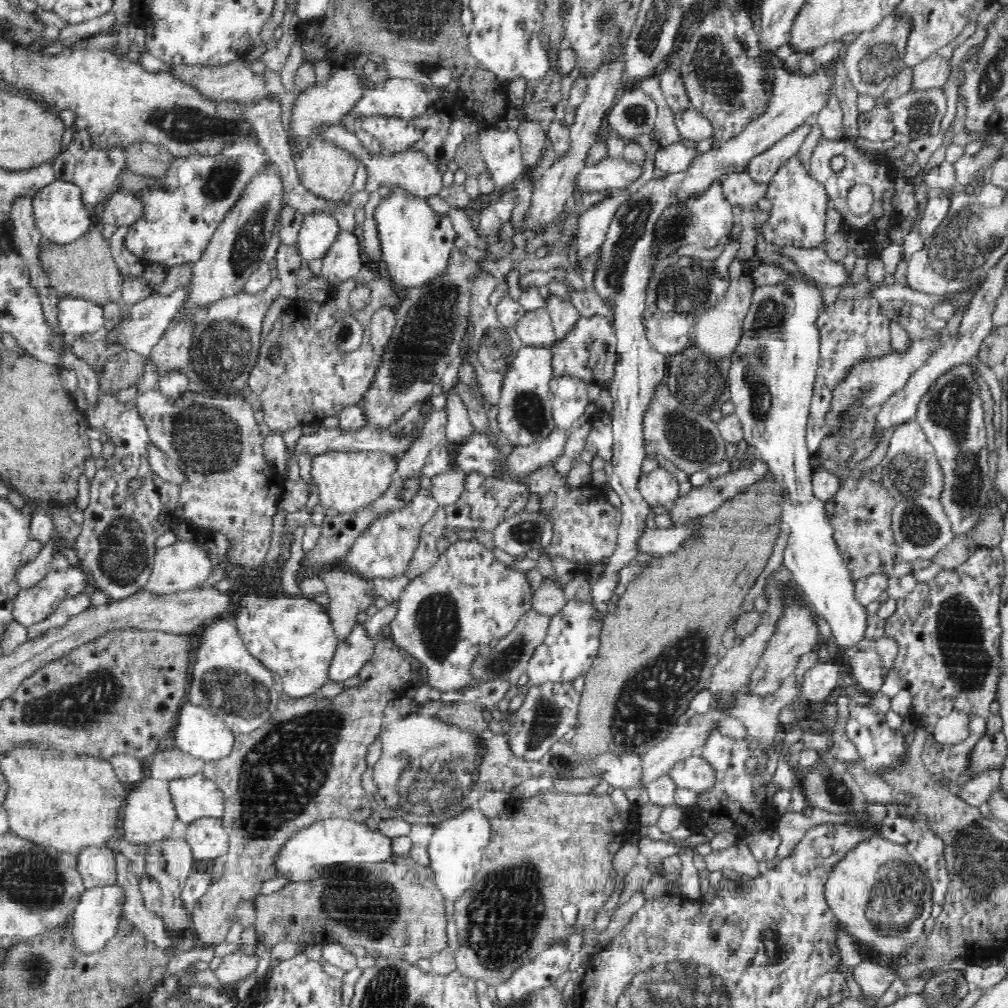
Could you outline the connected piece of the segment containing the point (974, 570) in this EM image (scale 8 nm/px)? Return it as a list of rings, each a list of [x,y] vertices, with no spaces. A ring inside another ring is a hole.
[[[980,548],[958,567],[944,569],[926,583],[920,582],[910,596],[898,601],[896,614],[887,619],[885,634],[894,637],[899,646],[894,666],[911,695],[911,722],[923,727],[927,733],[921,758],[930,776],[942,788],[948,788],[948,782],[960,785],[974,782],[982,772],[975,767],[975,751],[978,742],[988,734],[990,704],[997,700],[998,645],[1001,637],[999,606],[1005,574],[1001,548]],[[954,710],[962,710],[969,715],[971,736],[962,744],[942,744],[935,738],[938,722]]]

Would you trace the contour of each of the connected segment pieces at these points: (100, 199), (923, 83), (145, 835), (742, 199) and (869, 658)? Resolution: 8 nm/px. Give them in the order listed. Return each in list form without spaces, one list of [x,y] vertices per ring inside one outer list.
[[[81,124],[76,129],[68,146],[60,151],[50,162],[53,176],[56,179],[68,179],[75,182],[83,190],[83,202],[90,212],[97,213],[114,194],[124,188],[124,174],[129,169],[128,149],[125,144],[100,145],[94,141],[88,126]]]
[[[936,52],[929,54],[922,62],[919,62],[914,69],[914,88],[931,89],[942,88],[952,74],[954,64],[942,54]]]
[[[147,775],[130,788],[122,814],[122,836],[126,841],[147,843],[168,839],[177,821],[179,816],[168,781],[161,781]]]
[[[729,172],[725,181],[720,183],[722,190],[724,190],[724,194],[726,194],[728,203],[733,206],[739,206],[742,209],[756,205],[758,201],[760,201],[761,198],[766,197],[767,194],[767,183],[757,182],[747,172]]]
[[[876,645],[867,648],[865,651],[858,651],[851,655],[852,669],[859,678],[861,686],[868,692],[878,692],[885,683],[887,674],[884,666],[884,658],[878,652]]]

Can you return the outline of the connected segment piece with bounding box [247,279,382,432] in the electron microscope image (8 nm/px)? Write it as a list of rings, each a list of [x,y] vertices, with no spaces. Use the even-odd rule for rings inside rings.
[[[349,279],[344,282],[340,282],[338,286],[329,285],[328,292],[326,292],[326,296],[323,299],[312,299],[312,297],[297,297],[295,299],[292,299],[289,307],[284,310],[284,318],[276,320],[274,324],[272,324],[272,328],[270,328],[270,332],[268,332],[268,334],[261,335],[261,346],[259,350],[260,356],[258,356],[258,361],[256,362],[256,365],[252,366],[252,368],[250,369],[247,383],[248,386],[250,386],[253,395],[259,398],[259,400],[261,401],[261,406],[264,412],[264,420],[266,421],[266,423],[268,423],[268,425],[270,425],[271,429],[280,429],[282,430],[282,432],[284,432],[289,428],[298,425],[302,426],[307,422],[314,422],[314,420],[318,422],[318,418],[323,420],[330,417],[339,417],[340,412],[342,412],[344,408],[352,405],[363,405],[365,403],[364,398],[366,398],[366,395],[368,394],[368,392],[370,392],[372,384],[376,382],[376,376],[378,376],[378,373],[380,372],[380,366],[382,365],[382,362],[378,360],[378,358],[373,354],[372,350],[370,349],[368,333],[366,332],[363,336],[361,347],[358,347],[352,352],[345,352],[344,350],[339,350],[330,341],[331,330],[334,324],[336,324],[338,320],[342,320],[342,318],[354,318],[365,328],[371,322],[371,316],[368,316],[368,314],[366,314],[366,311],[350,311],[351,309],[348,305],[348,296],[349,293],[355,288],[356,284],[357,282],[355,282],[354,279]],[[336,290],[340,292],[340,294],[336,294],[336,296],[340,296],[340,302],[346,302],[344,306],[340,306],[340,304],[328,304],[328,298],[330,298],[330,294],[332,294],[332,292],[336,292]],[[278,340],[281,340],[281,342],[285,343],[285,356],[283,357],[283,362],[280,365],[270,365],[270,363],[268,363],[268,359],[266,359],[266,352],[268,352],[268,350],[270,350],[270,346],[272,346],[274,342],[278,342]]]

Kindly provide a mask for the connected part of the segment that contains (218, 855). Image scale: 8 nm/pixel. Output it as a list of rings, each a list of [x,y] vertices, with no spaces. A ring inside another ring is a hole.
[[[204,818],[188,826],[186,836],[196,864],[205,872],[210,870],[210,874],[217,876],[229,852],[229,834],[222,822]]]

